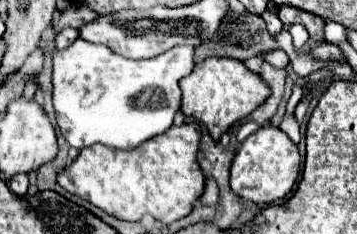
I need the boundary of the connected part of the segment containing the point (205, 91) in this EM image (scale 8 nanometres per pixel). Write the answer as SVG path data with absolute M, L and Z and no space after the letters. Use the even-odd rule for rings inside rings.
M213 57L195 65L193 73L181 81L181 91L181 111L187 117L193 117L195 121L203 123L215 141L219 141L221 135L229 131L235 123L251 115L271 95L269 85L257 73L251 73L239 59L225 57Z

